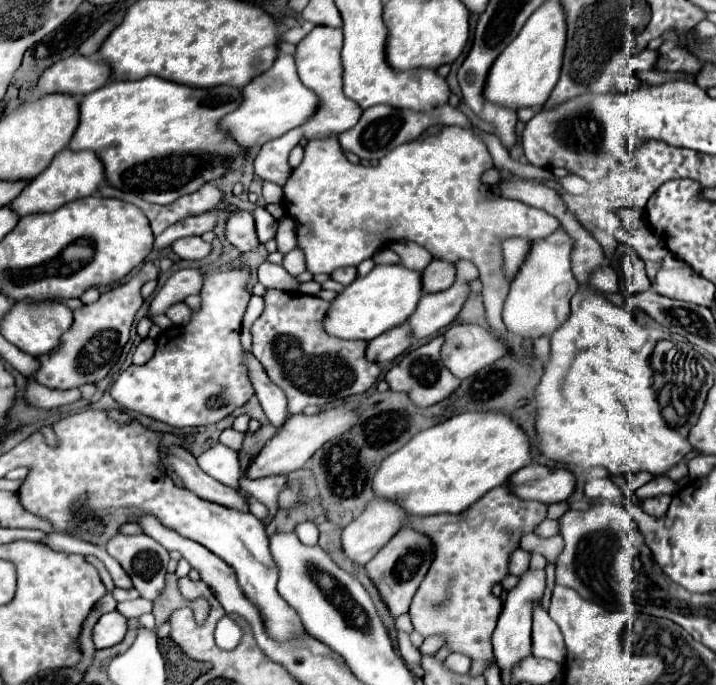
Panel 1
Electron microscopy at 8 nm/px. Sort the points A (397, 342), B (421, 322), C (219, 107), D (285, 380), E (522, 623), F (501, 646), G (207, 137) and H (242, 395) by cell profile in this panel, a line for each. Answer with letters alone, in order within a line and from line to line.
A
B
C G
D
E F
H

